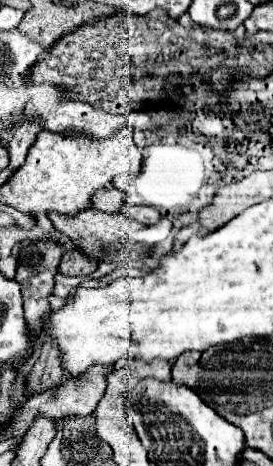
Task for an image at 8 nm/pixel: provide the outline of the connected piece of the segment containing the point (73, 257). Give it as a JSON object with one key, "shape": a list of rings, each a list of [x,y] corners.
{"shape":[[[77,249],[67,251],[59,263],[59,273],[67,277],[89,277],[95,269],[97,269],[97,261],[85,257]]]}

